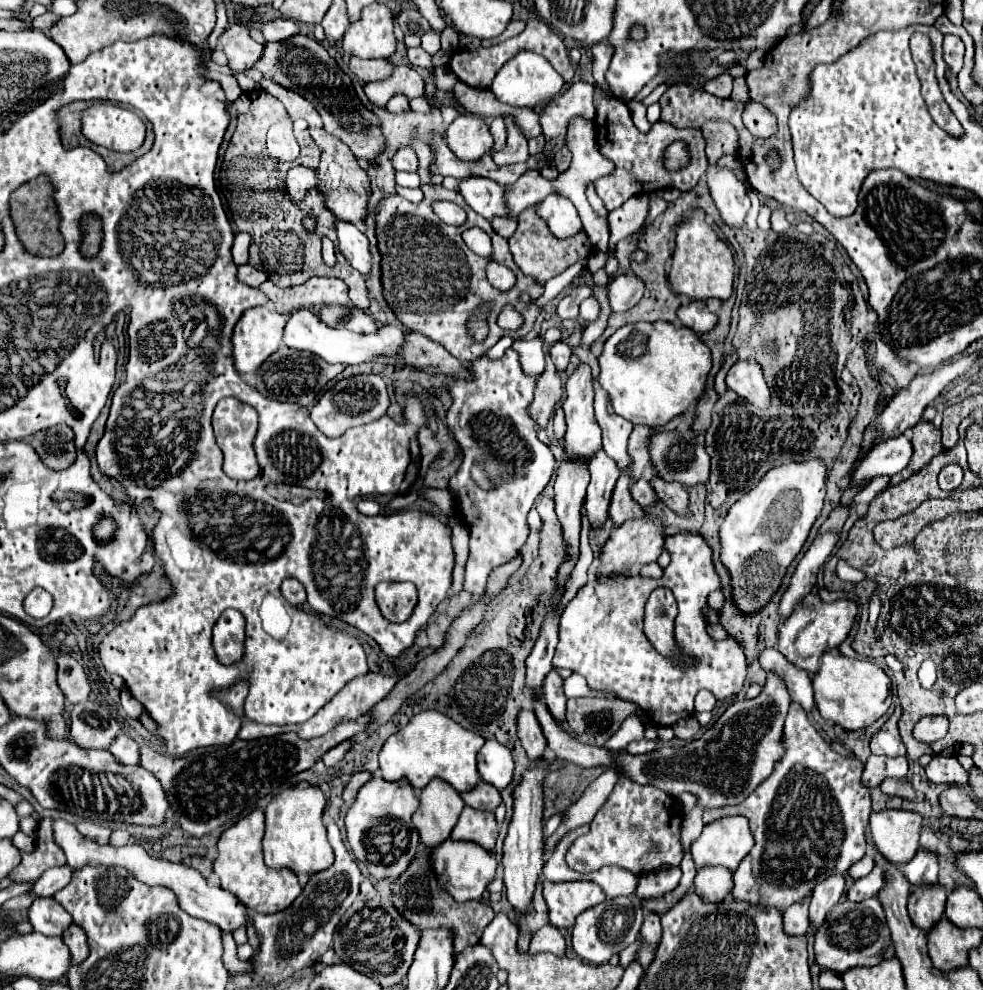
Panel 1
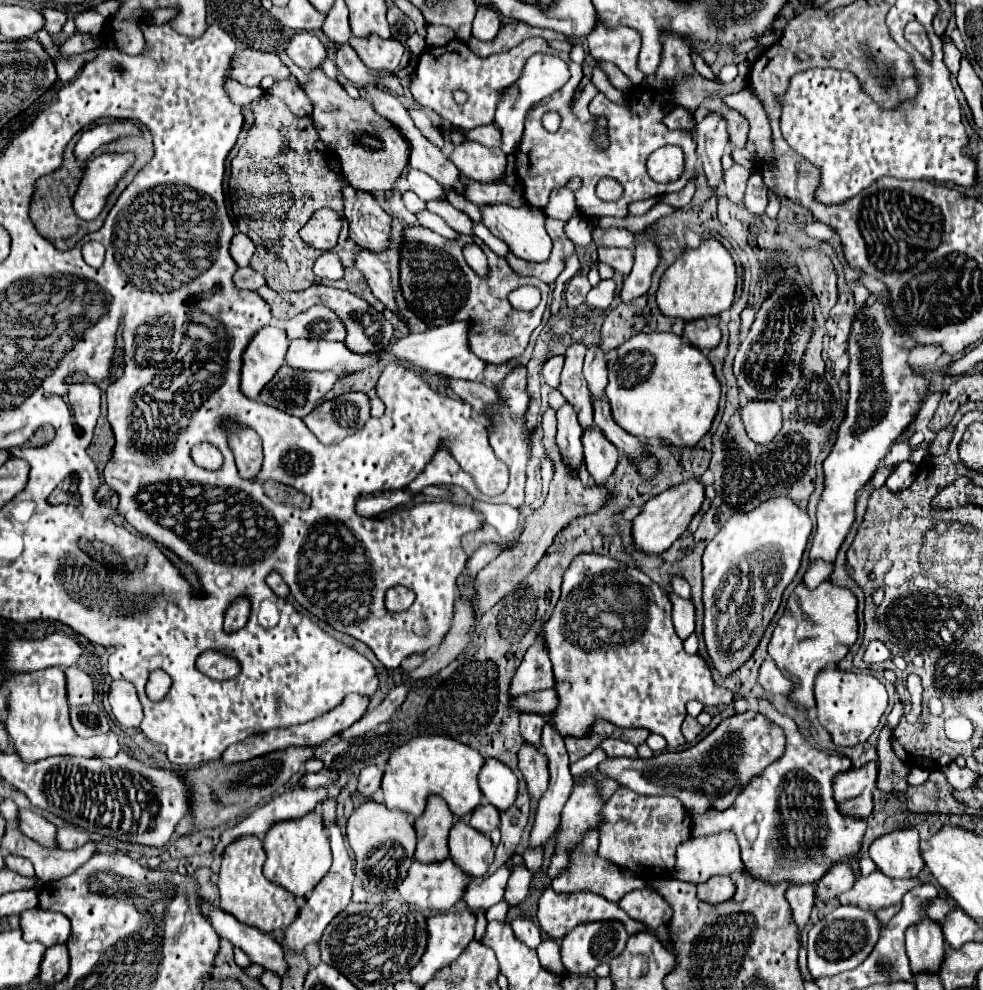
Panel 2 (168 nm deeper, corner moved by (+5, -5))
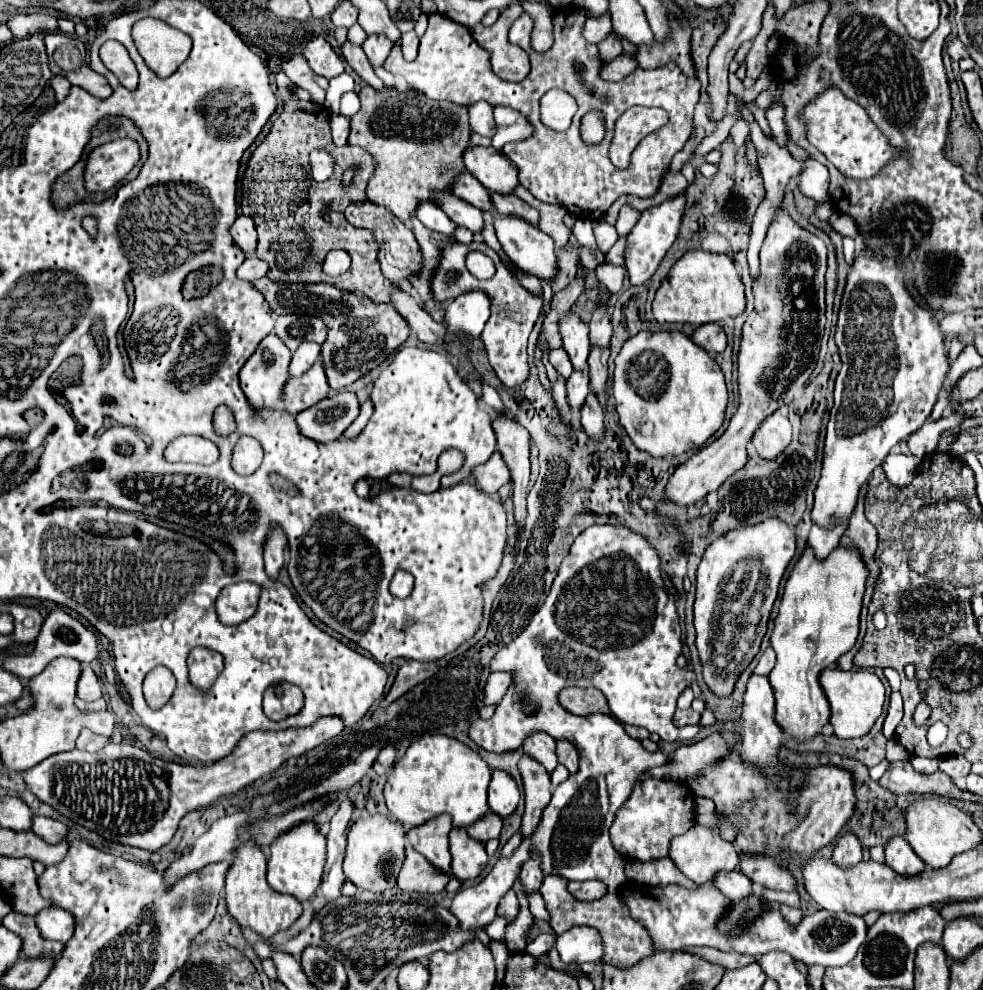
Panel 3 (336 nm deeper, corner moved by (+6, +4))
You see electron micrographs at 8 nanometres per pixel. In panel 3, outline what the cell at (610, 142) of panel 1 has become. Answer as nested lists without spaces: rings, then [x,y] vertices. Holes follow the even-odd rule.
[[[570,5],[554,11],[554,45],[546,53],[538,53],[530,47],[532,35],[532,19],[528,13],[518,17],[508,33],[508,41],[520,45],[530,55],[530,73],[520,83],[510,83],[492,73],[490,53],[486,53],[470,35],[466,27],[452,23],[444,15],[430,15],[428,29],[420,39],[418,57],[408,63],[400,53],[400,45],[394,45],[390,57],[384,63],[384,69],[402,75],[410,87],[424,93],[428,99],[450,101],[456,105],[470,107],[480,99],[490,105],[508,105],[520,111],[532,123],[532,135],[524,141],[510,143],[504,147],[504,155],[508,155],[520,175],[520,185],[524,185],[536,199],[544,203],[558,203],[568,209],[574,217],[584,219],[600,219],[610,205],[620,195],[634,197],[652,197],[660,179],[670,167],[672,157],[682,151],[684,143],[692,133],[692,117],[694,105],[700,97],[700,81],[696,77],[686,77],[674,63],[662,65],[658,69],[636,69],[632,75],[624,77],[618,83],[608,83],[598,77],[602,63],[598,61],[596,45],[588,45],[582,37],[584,21],[588,19],[588,11]],[[560,87],[568,91],[578,101],[578,113],[572,121],[572,127],[564,133],[556,133],[546,129],[540,123],[538,101],[540,97],[552,89]],[[630,107],[662,107],[669,115],[668,123],[659,130],[642,139],[640,147],[632,153],[628,169],[618,169],[608,159],[608,147],[614,139],[614,123],[616,119]],[[588,109],[600,109],[606,115],[606,137],[600,145],[588,147],[580,139],[580,119]]]

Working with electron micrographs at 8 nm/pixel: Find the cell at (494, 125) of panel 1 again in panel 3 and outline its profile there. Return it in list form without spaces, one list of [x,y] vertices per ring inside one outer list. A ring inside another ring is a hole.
[[[478,101],[476,105],[472,105],[468,109],[468,113],[470,113],[470,127],[472,127],[474,133],[484,135],[484,137],[494,135],[496,123],[494,123],[494,117],[492,117],[492,105],[490,103]]]

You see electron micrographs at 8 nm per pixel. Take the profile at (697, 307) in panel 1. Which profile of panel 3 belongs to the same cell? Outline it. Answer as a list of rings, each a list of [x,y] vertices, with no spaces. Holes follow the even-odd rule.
[[[704,323],[704,327],[696,327],[692,341],[712,353],[722,353],[726,349],[726,335],[720,323]]]

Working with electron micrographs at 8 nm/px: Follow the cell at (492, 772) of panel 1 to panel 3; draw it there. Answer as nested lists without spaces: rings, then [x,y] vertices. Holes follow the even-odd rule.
[[[492,769],[492,779],[488,787],[488,805],[500,817],[514,813],[520,799],[520,789],[516,781],[500,769]]]

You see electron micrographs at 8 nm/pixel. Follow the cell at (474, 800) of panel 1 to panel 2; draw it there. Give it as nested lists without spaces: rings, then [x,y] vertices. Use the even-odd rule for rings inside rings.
[[[483,804],[481,808],[477,808],[477,812],[473,812],[473,816],[469,816],[469,826],[481,834],[489,834],[491,830],[499,828],[497,808],[493,808],[491,804]]]

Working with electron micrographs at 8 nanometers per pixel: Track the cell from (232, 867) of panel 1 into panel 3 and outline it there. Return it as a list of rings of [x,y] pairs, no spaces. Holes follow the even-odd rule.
[[[252,839],[234,849],[234,861],[226,875],[226,905],[230,915],[242,925],[256,931],[260,937],[270,939],[278,931],[286,931],[302,913],[302,905],[296,897],[276,893],[266,881],[266,855]]]

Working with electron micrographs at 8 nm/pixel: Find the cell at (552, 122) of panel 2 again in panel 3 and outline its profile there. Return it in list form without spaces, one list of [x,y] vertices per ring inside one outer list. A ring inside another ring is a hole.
[[[552,89],[540,99],[540,119],[554,131],[566,131],[576,109],[576,101],[562,89]]]

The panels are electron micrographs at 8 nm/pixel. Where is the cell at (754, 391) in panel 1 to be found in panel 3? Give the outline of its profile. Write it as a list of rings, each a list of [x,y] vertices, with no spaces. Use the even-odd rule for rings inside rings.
[[[774,411],[752,437],[756,453],[764,459],[774,459],[792,439],[792,427],[782,411]]]

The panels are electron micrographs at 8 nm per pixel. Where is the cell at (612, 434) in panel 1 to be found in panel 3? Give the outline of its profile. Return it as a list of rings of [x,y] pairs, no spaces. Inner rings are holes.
[[[608,293],[602,295],[602,305],[594,311],[588,327],[590,327],[590,345],[592,347],[610,347],[610,337],[612,337],[612,325],[610,319],[606,315],[606,301],[608,301]]]

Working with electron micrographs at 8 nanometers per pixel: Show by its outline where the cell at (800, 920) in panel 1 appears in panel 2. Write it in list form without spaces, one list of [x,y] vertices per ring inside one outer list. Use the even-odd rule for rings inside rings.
[[[803,884],[803,886],[793,886],[787,892],[787,900],[793,908],[793,920],[797,926],[805,926],[813,908],[813,886],[811,884]]]

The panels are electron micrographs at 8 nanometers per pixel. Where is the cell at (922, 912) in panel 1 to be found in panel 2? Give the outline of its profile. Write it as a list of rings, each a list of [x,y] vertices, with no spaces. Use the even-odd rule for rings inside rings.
[[[929,918],[907,932],[907,956],[913,974],[937,974],[945,958],[945,940],[941,926]]]

